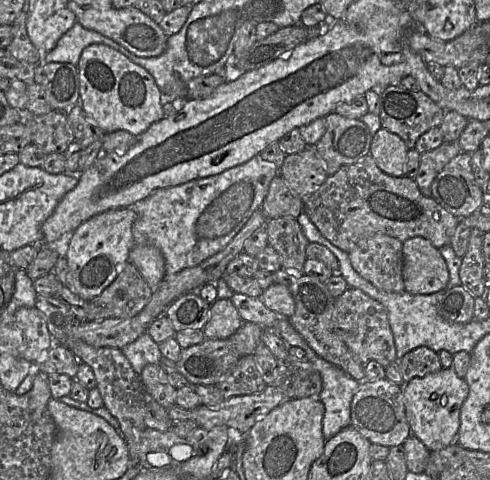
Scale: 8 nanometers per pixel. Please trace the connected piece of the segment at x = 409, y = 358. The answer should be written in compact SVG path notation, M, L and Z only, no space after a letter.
M424 346L406 353L399 360L399 368L404 383L443 369L438 353Z

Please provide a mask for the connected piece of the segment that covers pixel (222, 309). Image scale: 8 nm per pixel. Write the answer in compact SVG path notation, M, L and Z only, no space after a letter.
M217 299L210 306L209 319L203 328L207 339L225 339L243 324L231 299Z

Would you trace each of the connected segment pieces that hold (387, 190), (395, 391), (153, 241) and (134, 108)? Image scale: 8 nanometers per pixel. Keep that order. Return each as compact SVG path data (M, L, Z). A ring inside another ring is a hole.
M370 154L356 163L341 167L335 174L328 176L316 192L303 200L303 213L308 215L326 239L347 253L360 240L376 234L391 236L402 243L413 237L422 237L439 249L450 244L459 223L458 217L445 210L432 197L423 195L412 177L395 177L386 174Z
M387 379L361 382L351 402L351 426L371 444L391 448L402 445L412 435L406 419L403 388L404 384L396 385Z
M255 156L224 172L181 185L159 189L129 206L137 215L132 232L135 245L157 247L165 259L165 277L199 265L222 251L243 228L251 215L261 209L279 168Z
M104 44L87 46L81 53L77 69L80 80L79 105L104 132L124 130L139 136L165 117L163 96L153 76L112 47Z

